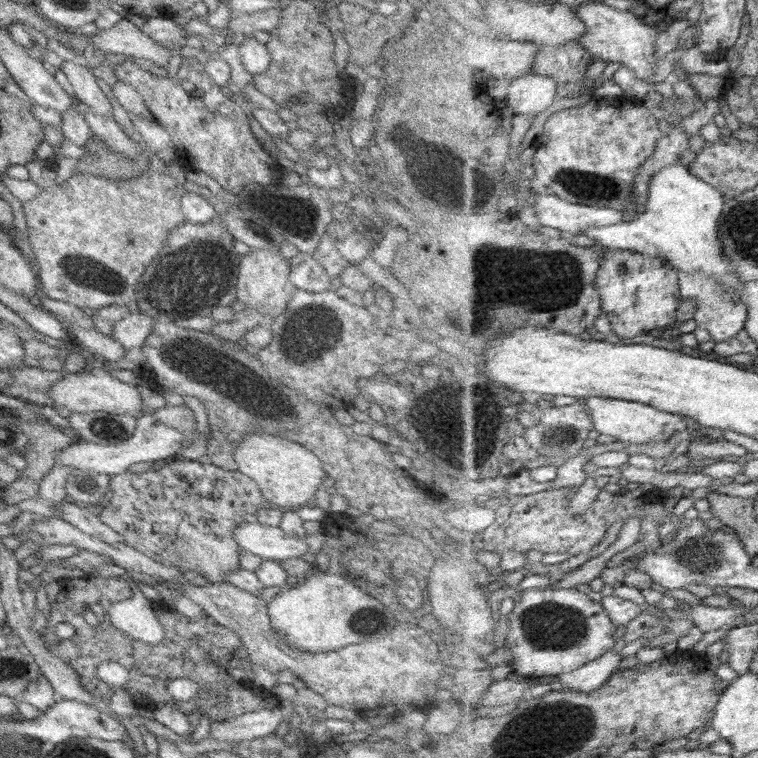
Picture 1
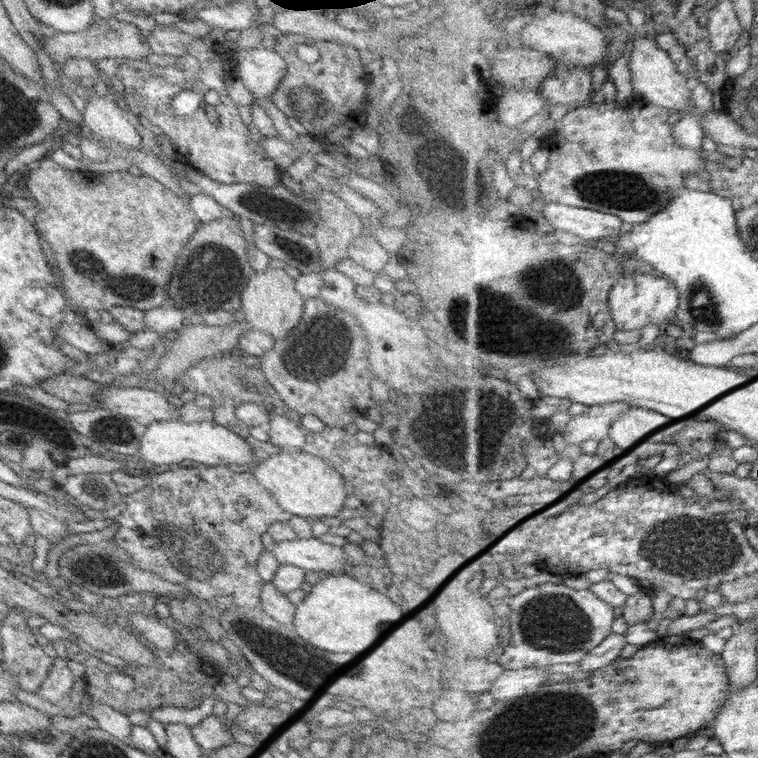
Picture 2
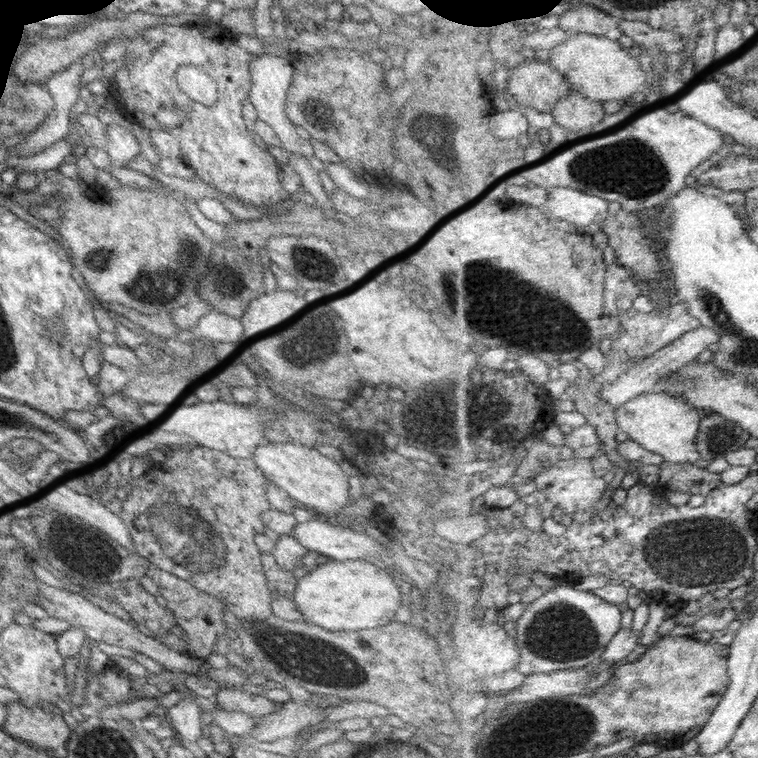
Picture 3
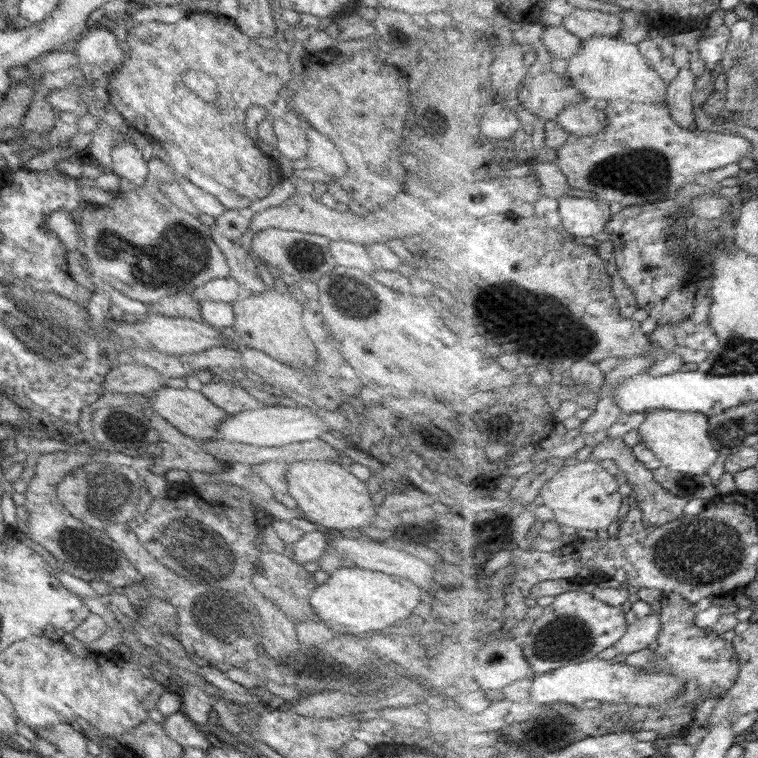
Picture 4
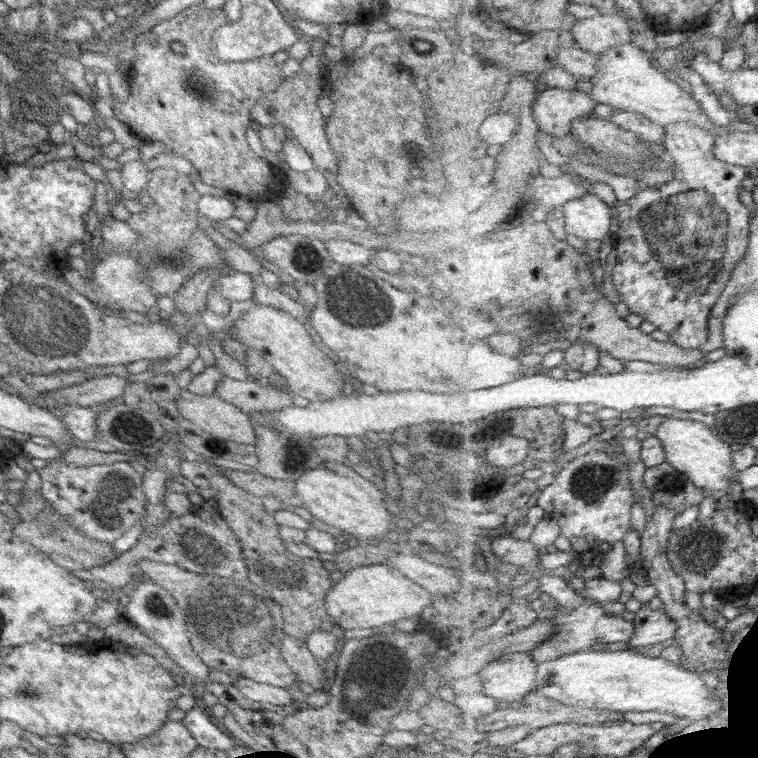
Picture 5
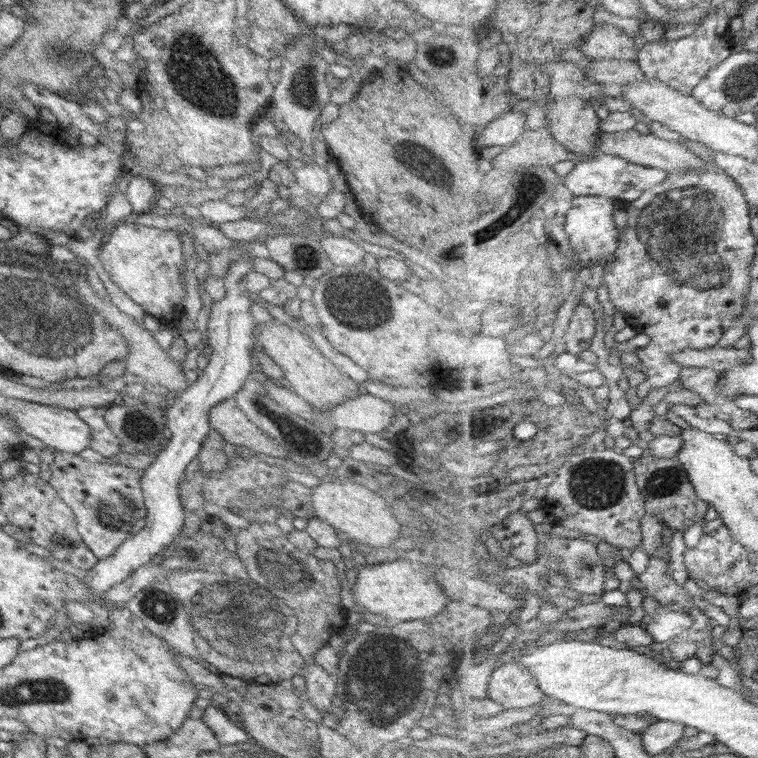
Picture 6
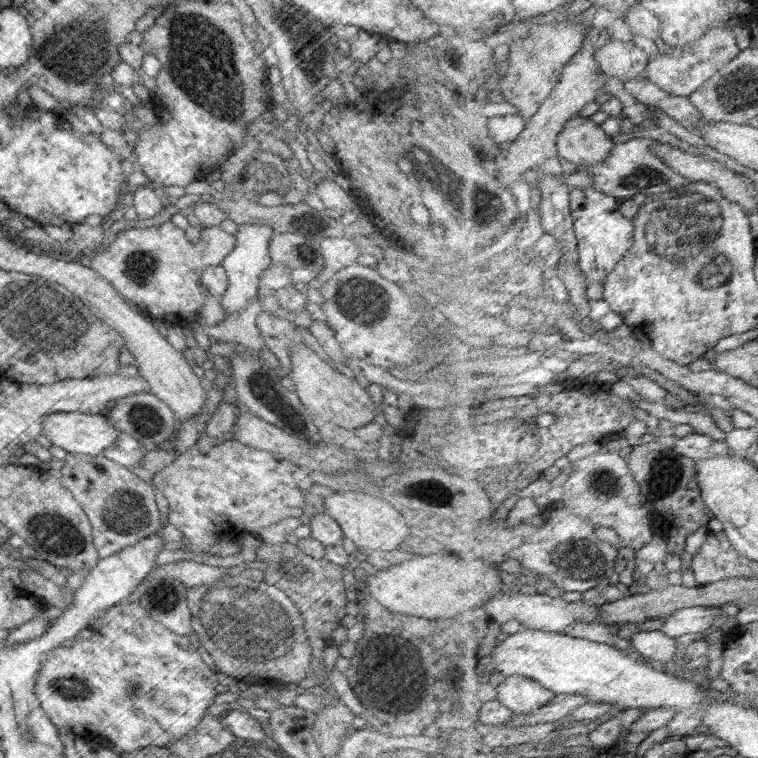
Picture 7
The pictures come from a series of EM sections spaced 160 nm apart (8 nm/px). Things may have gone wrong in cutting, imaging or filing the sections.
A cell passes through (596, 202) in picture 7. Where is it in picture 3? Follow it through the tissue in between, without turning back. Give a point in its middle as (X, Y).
(576, 208)

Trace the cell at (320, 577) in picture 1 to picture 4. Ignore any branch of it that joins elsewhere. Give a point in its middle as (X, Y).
(353, 601)

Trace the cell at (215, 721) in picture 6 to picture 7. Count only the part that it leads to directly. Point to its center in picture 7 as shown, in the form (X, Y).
(243, 726)

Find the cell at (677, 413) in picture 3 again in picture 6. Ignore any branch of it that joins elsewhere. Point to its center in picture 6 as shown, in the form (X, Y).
(752, 508)

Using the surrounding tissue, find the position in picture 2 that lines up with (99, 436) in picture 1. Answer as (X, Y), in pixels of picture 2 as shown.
(102, 441)

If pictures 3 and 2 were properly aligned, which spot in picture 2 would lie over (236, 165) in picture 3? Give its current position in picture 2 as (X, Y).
(234, 160)

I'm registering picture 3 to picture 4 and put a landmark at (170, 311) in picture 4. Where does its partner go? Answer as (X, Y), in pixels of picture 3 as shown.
(176, 321)

